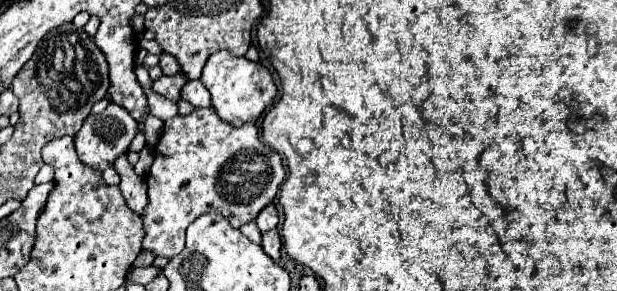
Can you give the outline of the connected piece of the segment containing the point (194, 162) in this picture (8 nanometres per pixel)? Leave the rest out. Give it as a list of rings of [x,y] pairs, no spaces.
[[[195,107],[191,113],[181,115],[165,121],[163,135],[155,147],[155,163],[149,171],[147,187],[149,187],[149,205],[143,213],[143,249],[151,251],[155,257],[175,257],[183,251],[185,245],[185,229],[203,213],[219,213],[229,219],[233,227],[241,227],[257,219],[259,211],[271,203],[279,191],[279,185],[285,179],[285,167],[281,155],[275,153],[269,145],[263,143],[259,137],[259,129],[255,123],[245,123],[243,127],[231,127],[229,123],[221,121],[217,113],[207,107]]]

